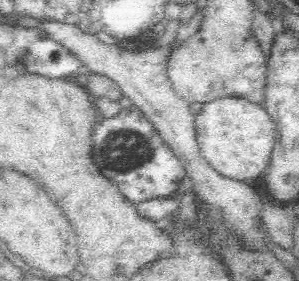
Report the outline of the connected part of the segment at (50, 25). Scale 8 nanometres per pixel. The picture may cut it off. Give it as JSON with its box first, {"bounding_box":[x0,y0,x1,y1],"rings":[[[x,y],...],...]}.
{"bounding_box":[35,18,266,246],"rings":[[[35,18],[36,25],[53,41],[63,45],[75,57],[79,58],[85,74],[98,74],[117,83],[125,97],[129,98],[135,109],[139,110],[147,121],[151,122],[153,130],[158,133],[163,144],[182,163],[183,169],[193,182],[193,193],[198,202],[206,201],[222,207],[224,219],[242,233],[242,239],[258,239],[258,245],[266,246],[262,239],[265,227],[256,228],[261,221],[259,204],[255,200],[255,189],[244,181],[221,175],[201,155],[196,141],[194,115],[189,109],[190,103],[176,94],[168,77],[169,55],[175,50],[177,41],[141,52],[127,51],[119,45],[109,45],[99,41],[94,34],[83,32],[77,25],[61,22],[55,18]]]}

